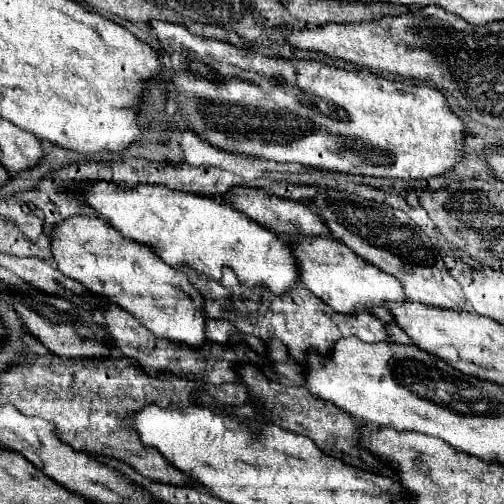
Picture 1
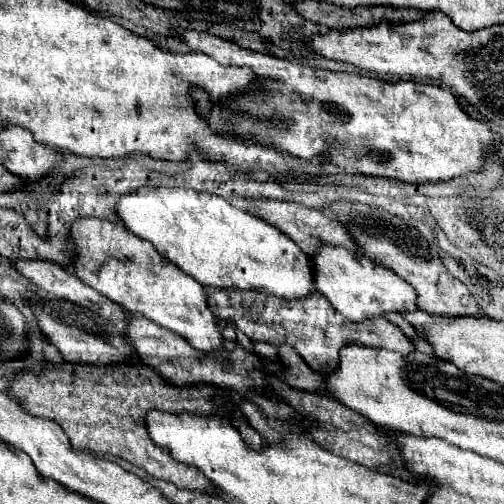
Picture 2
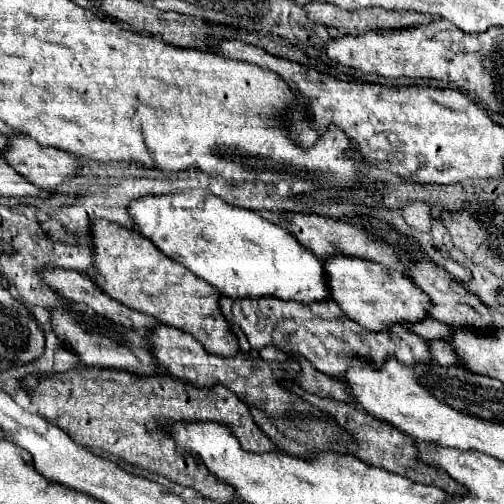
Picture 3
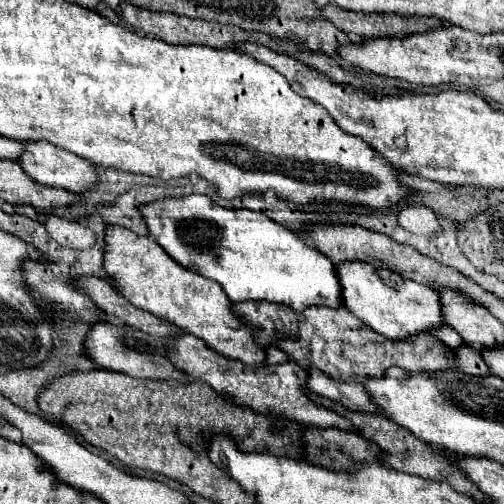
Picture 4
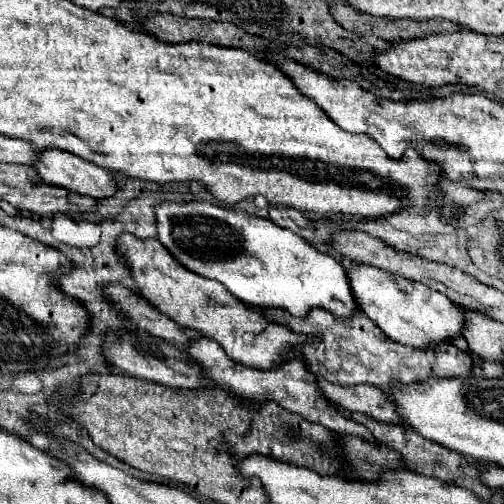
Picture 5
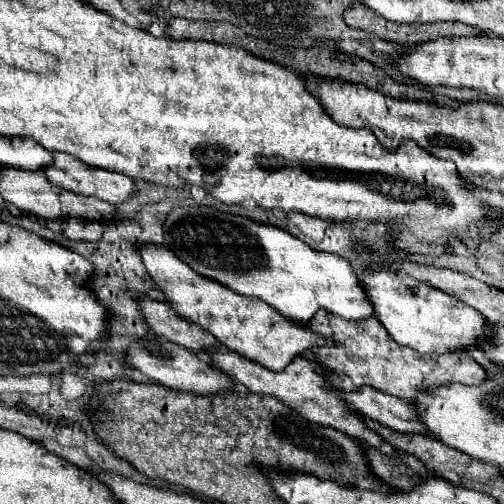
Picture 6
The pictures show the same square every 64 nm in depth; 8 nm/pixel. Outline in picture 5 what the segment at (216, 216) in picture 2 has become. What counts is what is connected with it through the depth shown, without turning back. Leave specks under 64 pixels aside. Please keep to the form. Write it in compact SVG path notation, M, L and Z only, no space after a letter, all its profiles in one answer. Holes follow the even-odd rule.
M206 200L162 202L154 206L158 240L188 270L218 280L240 302L250 306L286 308L292 316L306 316L310 308L324 308L348 318L356 312L344 266L330 254L316 250L294 232L244 210L228 210Z

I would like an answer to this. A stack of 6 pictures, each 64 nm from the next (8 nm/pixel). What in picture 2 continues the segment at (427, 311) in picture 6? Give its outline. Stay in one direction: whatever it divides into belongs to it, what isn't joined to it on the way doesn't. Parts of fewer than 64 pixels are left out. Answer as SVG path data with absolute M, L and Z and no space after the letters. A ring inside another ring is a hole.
M320 246L310 254L314 288L350 322L362 322L370 316L382 316L384 312L416 310L416 292L394 272L370 262L358 252L348 252L340 246Z

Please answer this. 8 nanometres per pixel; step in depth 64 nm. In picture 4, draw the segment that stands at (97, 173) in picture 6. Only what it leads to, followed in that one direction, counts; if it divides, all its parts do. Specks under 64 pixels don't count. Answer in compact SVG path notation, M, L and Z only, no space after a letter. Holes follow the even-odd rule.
M28 140L28 142L22 142L22 144L24 144L24 156L20 156L20 160L16 160L16 162L38 184L64 188L64 190L70 190L70 192L82 192L82 190L94 188L96 174L94 174L94 166L88 160L74 156L72 152L66 152L62 148L56 148L48 142L30 142Z

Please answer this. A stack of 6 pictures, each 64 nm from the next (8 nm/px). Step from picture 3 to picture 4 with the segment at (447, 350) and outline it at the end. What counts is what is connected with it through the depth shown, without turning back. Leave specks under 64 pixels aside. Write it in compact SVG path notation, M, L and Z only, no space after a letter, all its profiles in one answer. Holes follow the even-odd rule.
M464 345L456 350L456 369L473 376L488 376L488 366L484 364L480 354L475 352L470 346Z

